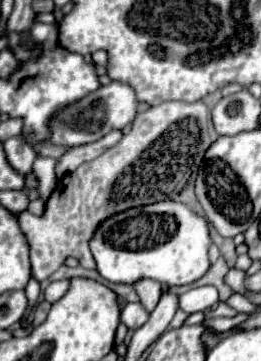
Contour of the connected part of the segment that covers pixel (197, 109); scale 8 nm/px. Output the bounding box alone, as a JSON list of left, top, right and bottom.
[19,101,211,281]

